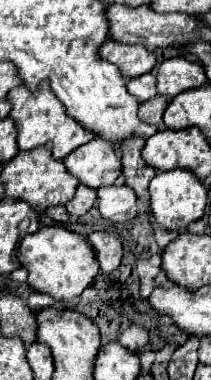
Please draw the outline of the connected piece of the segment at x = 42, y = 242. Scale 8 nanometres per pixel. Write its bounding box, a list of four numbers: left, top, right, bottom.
[18,226,100,300]

